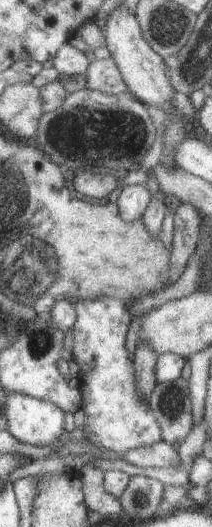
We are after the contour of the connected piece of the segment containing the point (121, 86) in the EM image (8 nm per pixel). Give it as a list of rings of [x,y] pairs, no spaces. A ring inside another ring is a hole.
[[[112,57],[95,59],[85,70],[85,86],[109,95],[128,92],[122,75]]]

